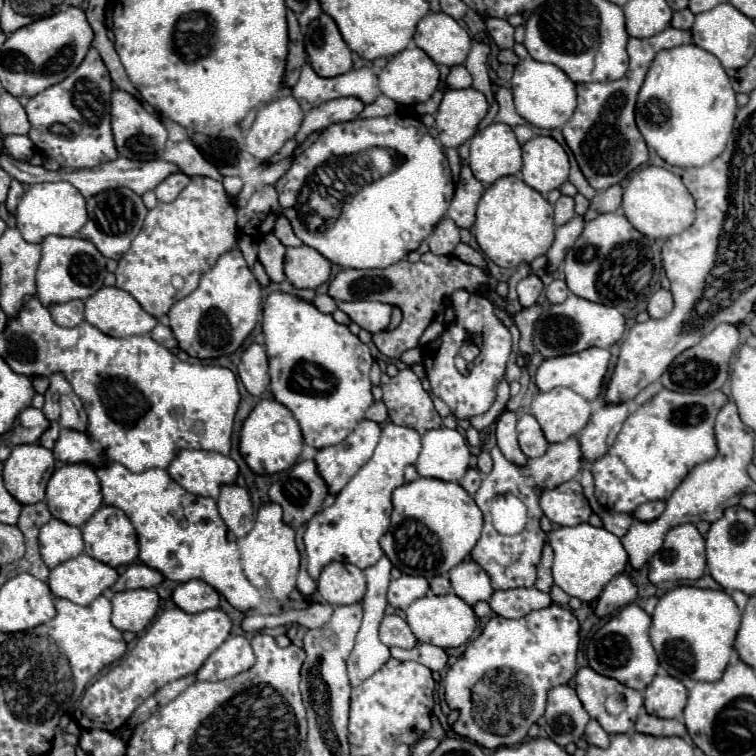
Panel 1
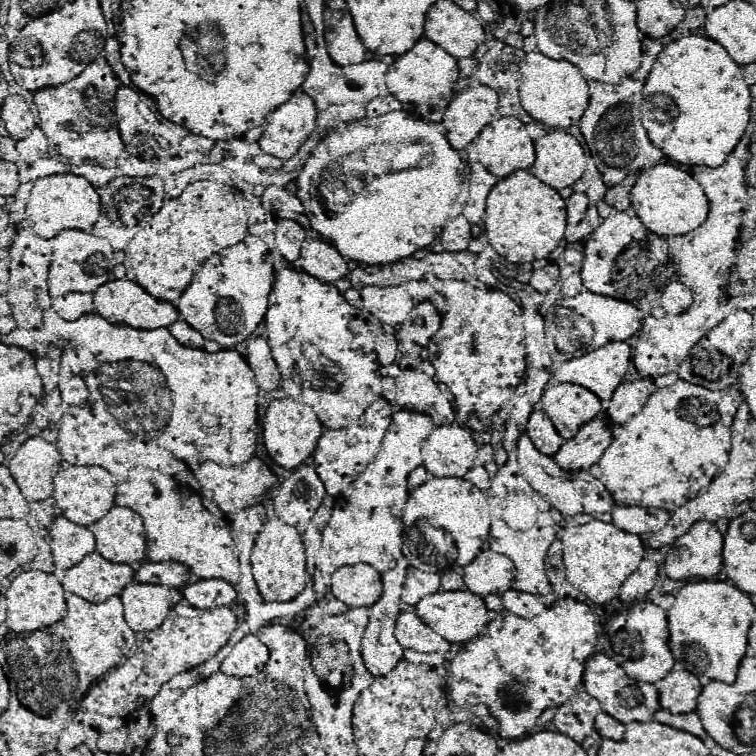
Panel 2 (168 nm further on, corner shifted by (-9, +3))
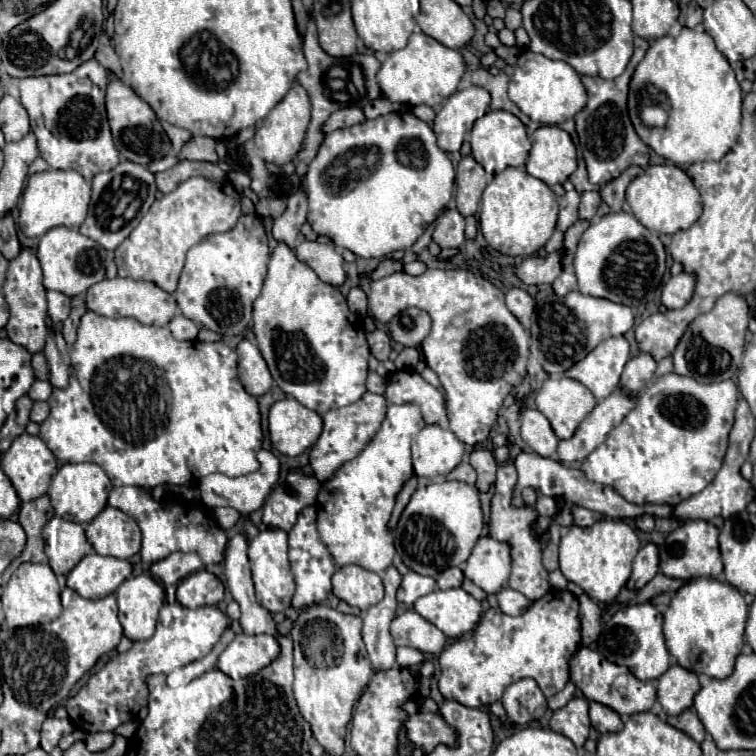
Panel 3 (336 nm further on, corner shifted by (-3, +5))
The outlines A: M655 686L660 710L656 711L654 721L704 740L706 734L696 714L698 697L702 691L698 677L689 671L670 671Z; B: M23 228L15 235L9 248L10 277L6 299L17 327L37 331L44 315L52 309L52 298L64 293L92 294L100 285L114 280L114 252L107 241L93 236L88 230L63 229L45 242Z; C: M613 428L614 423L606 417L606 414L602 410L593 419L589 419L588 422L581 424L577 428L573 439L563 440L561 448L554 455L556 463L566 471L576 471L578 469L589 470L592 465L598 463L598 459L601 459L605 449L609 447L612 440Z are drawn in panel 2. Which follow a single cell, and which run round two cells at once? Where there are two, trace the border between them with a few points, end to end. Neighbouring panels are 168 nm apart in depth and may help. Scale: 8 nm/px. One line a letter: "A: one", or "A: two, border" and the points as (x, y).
A: two, border (660, 710), (668, 710), (675, 714), (689, 711), (695, 712)
B: two, border (47, 242), (49, 254), (47, 289), (52, 297)
C: one

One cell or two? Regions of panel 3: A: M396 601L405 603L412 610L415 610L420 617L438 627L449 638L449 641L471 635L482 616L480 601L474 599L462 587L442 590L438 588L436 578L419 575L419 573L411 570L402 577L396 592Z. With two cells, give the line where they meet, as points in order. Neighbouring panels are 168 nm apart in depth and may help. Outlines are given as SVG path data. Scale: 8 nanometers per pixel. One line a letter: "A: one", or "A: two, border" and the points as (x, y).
A: two, border (437, 588), (435, 587), (430, 592), (423, 594), (411, 608)

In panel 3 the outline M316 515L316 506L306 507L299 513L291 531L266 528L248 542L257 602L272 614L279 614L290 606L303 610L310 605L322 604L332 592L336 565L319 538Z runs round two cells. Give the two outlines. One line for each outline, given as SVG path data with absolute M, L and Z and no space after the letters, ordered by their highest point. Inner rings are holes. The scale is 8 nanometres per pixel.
M316 506L306 507L299 513L294 527L288 531L288 559L296 584L291 607L299 610L326 601L332 592L332 575L336 570L331 554L327 552L317 533L316 515Z
M266 528L248 542L248 558L257 602L272 614L279 614L291 606L296 584L288 559L288 532Z

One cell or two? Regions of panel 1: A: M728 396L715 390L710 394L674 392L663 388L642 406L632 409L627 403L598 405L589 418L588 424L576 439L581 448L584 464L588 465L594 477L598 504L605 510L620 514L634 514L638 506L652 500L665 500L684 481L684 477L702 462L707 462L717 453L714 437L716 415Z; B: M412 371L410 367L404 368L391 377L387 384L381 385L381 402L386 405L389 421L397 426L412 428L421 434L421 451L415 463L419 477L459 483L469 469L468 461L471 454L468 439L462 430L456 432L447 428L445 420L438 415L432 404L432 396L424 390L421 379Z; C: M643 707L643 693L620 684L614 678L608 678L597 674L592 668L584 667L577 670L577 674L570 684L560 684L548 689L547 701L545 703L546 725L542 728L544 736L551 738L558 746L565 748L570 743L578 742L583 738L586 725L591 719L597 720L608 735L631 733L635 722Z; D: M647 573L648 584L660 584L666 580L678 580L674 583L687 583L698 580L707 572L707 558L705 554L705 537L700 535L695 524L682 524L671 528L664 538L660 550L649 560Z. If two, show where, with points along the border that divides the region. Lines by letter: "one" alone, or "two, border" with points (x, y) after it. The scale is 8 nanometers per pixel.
A: two, border (632, 409), (622, 422), (621, 428), (609, 448), (594, 461), (587, 464)
B: two, border (445, 425), (429, 429), (421, 435)
C: two, border (573, 683), (577, 698), (590, 719)
D: one

